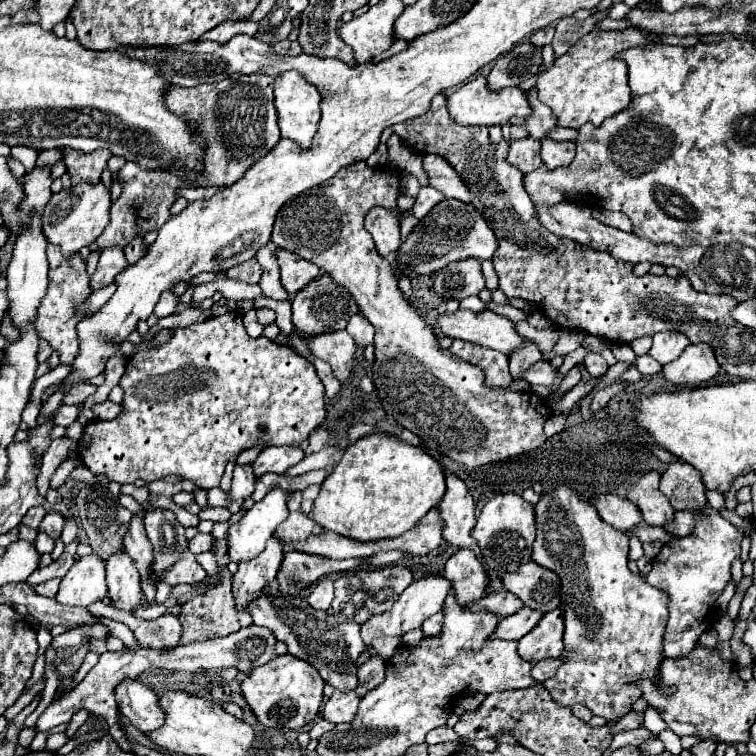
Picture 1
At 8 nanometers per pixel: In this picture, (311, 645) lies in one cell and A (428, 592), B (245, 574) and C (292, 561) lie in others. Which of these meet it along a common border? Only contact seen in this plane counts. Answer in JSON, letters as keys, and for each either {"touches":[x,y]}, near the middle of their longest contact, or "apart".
{"A":{"touches":[360,634]},"B":{"touches":[253,600]},"C":{"touches":[288,595]}}

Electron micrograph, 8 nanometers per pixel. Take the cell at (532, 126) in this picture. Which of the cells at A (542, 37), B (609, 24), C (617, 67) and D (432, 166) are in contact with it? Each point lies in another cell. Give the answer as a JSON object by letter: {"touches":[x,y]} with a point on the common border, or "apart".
{"A":"apart","B":"apart","C":{"touches":[546,104]},"D":"apart"}

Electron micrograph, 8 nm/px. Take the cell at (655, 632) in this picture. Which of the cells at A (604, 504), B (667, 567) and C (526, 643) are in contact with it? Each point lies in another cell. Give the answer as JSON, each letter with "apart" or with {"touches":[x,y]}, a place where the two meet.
{"A":{"touches":[605,521]},"B":{"touches":[668,611]},"C":{"touches":[563,630]}}

